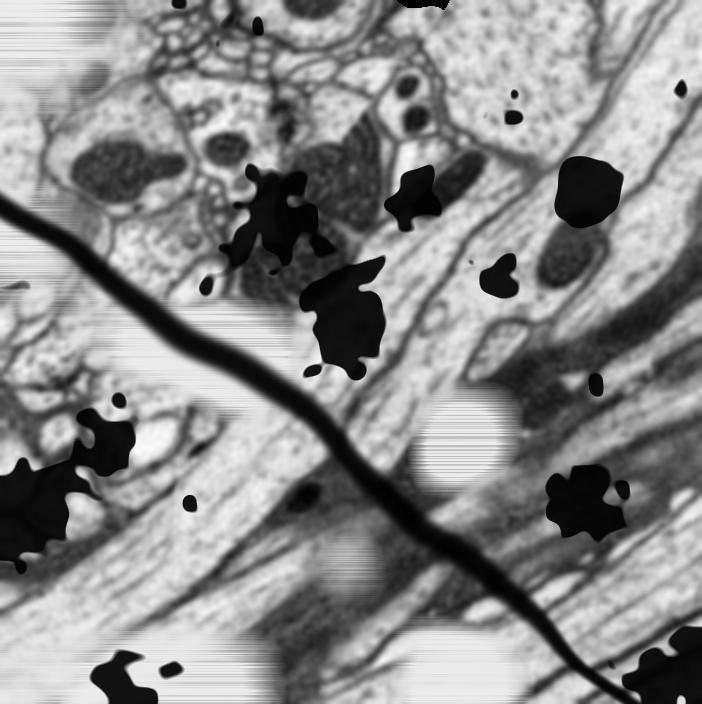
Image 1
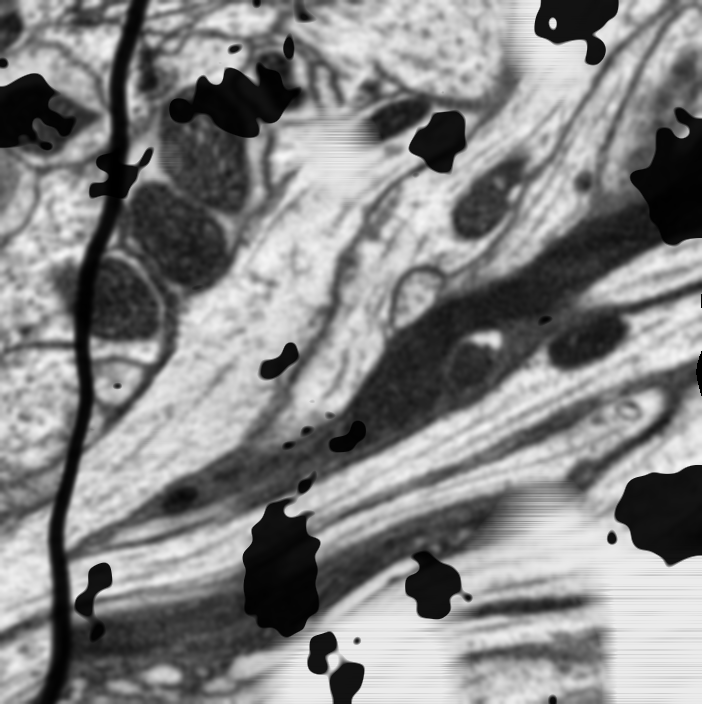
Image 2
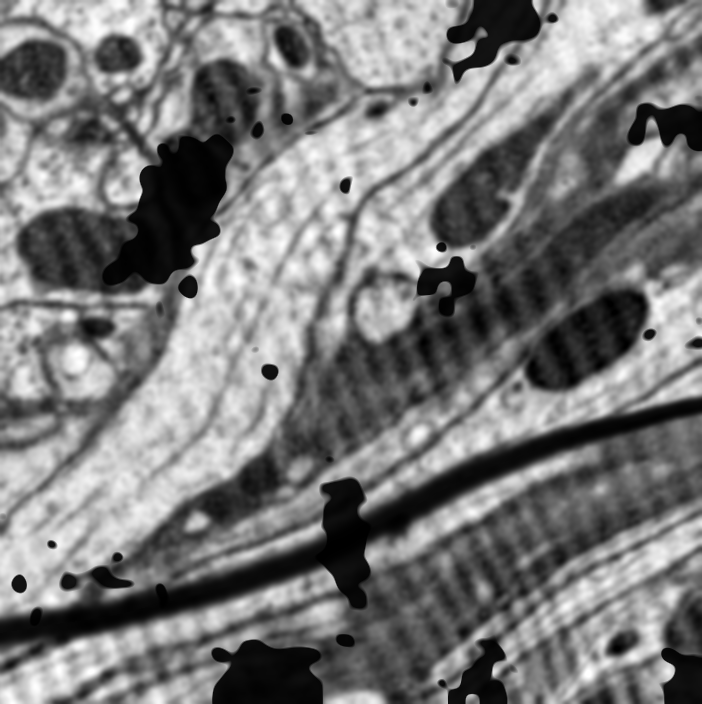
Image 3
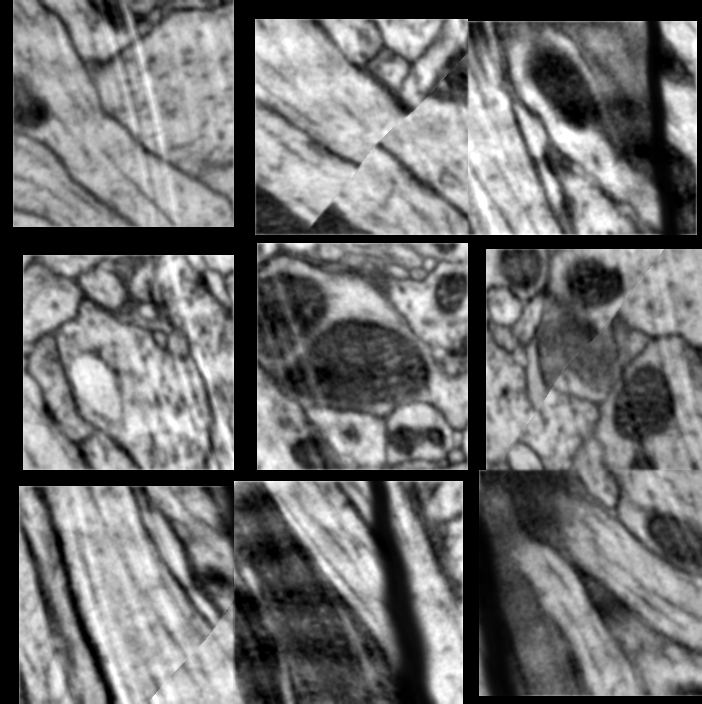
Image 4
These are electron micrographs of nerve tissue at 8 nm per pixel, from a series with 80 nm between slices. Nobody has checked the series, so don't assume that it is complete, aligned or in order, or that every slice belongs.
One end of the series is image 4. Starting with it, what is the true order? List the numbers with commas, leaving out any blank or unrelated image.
4, 1, 2, 3

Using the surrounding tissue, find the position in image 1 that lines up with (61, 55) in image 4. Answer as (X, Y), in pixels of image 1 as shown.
(508, 222)

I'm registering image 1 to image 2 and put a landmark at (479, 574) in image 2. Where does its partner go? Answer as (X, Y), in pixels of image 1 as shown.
(579, 629)

